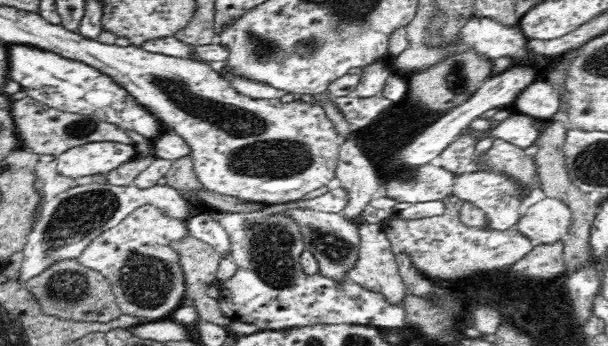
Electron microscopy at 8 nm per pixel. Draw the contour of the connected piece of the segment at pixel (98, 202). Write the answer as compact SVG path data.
M88 183L78 185L46 199L41 214L32 231L28 234L23 251L24 259L17 279L25 283L46 271L52 263L62 260L76 260L104 231L118 225L131 211L144 204L150 204L163 211L164 215L185 221L196 215L196 206L183 198L178 191L167 185L156 185L150 189L130 186Z

